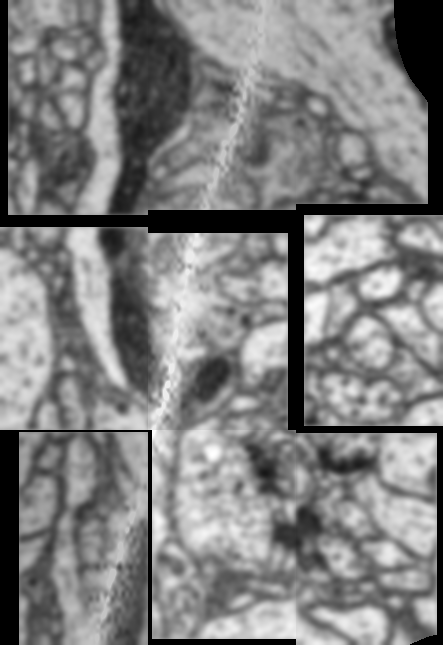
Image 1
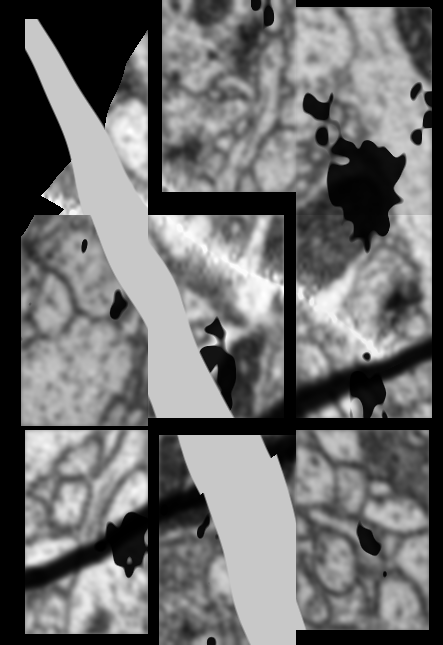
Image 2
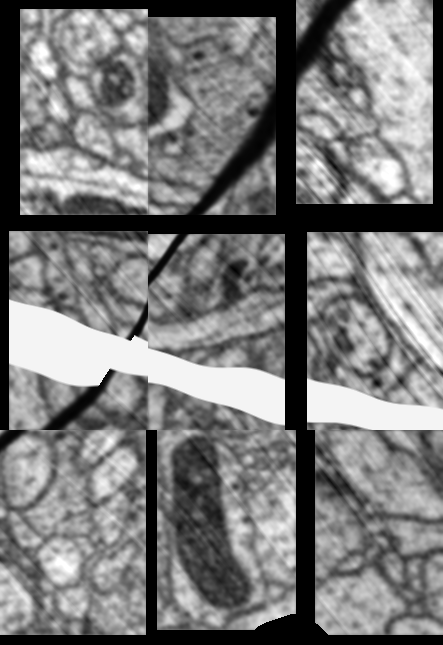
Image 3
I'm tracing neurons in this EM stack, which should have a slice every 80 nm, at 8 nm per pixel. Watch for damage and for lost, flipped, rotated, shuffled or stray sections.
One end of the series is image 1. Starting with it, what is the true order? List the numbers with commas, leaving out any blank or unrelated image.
1, 2, 3

